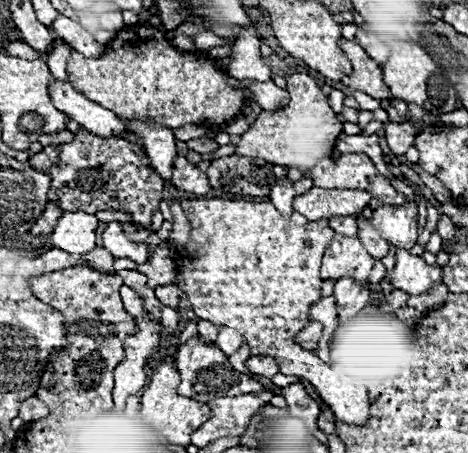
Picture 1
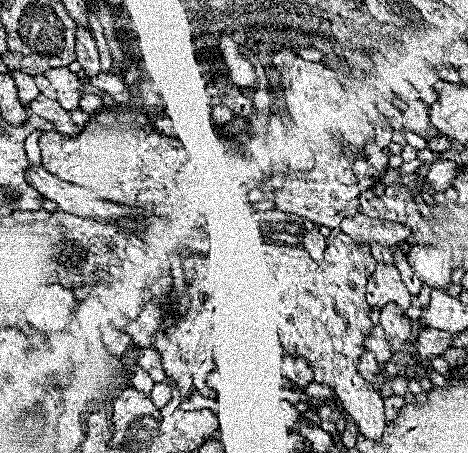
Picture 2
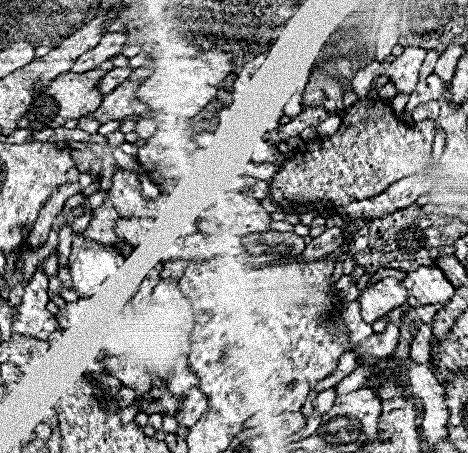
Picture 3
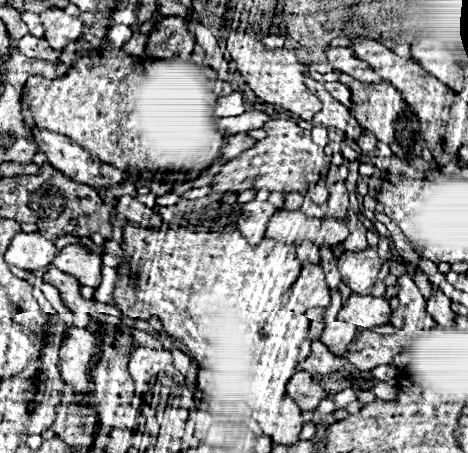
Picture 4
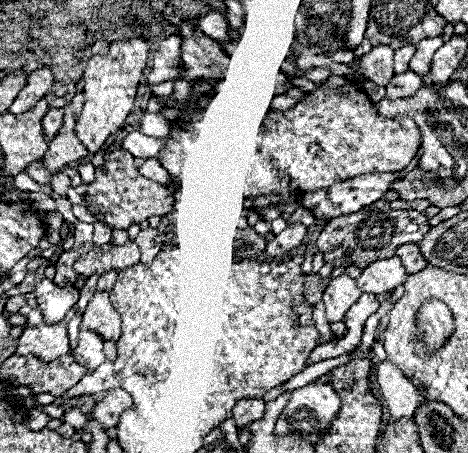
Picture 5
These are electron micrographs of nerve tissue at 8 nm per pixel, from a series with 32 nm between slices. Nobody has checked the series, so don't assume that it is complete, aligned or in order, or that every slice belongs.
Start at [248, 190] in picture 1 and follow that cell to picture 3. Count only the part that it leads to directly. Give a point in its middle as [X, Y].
[271, 247]

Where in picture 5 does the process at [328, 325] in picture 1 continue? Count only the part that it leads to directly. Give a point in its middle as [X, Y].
[100, 381]

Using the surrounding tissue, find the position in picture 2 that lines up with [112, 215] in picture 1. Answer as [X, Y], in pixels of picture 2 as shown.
[89, 291]

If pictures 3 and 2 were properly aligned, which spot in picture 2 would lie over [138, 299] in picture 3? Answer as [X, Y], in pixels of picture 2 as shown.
[413, 279]

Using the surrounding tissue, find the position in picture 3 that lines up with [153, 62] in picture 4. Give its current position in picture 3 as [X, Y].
[334, 115]

